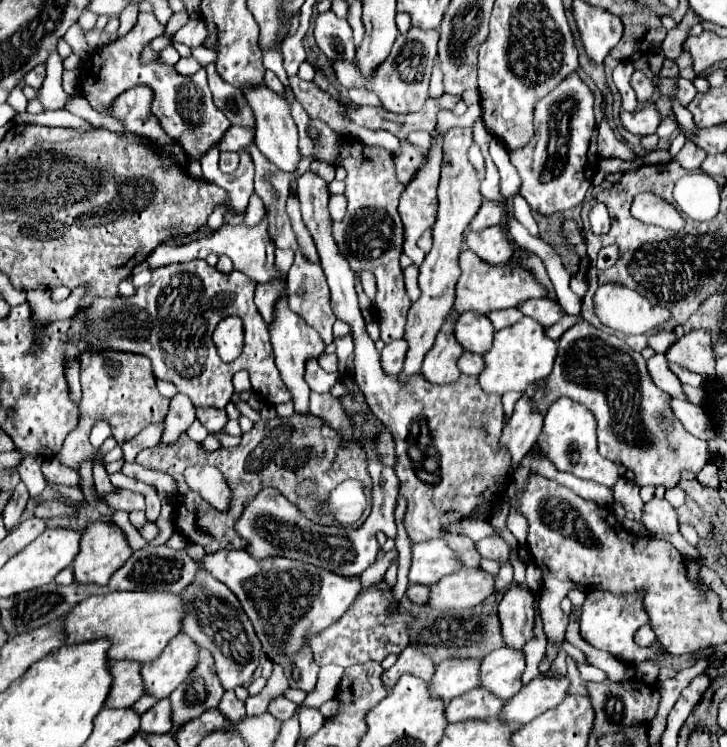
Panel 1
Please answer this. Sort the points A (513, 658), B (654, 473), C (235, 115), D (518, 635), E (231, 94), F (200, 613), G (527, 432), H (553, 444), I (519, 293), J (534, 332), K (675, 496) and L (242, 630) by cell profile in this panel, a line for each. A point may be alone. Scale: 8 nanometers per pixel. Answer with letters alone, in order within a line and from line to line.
A
B
C E
D
F L
G
H
I
J
K

